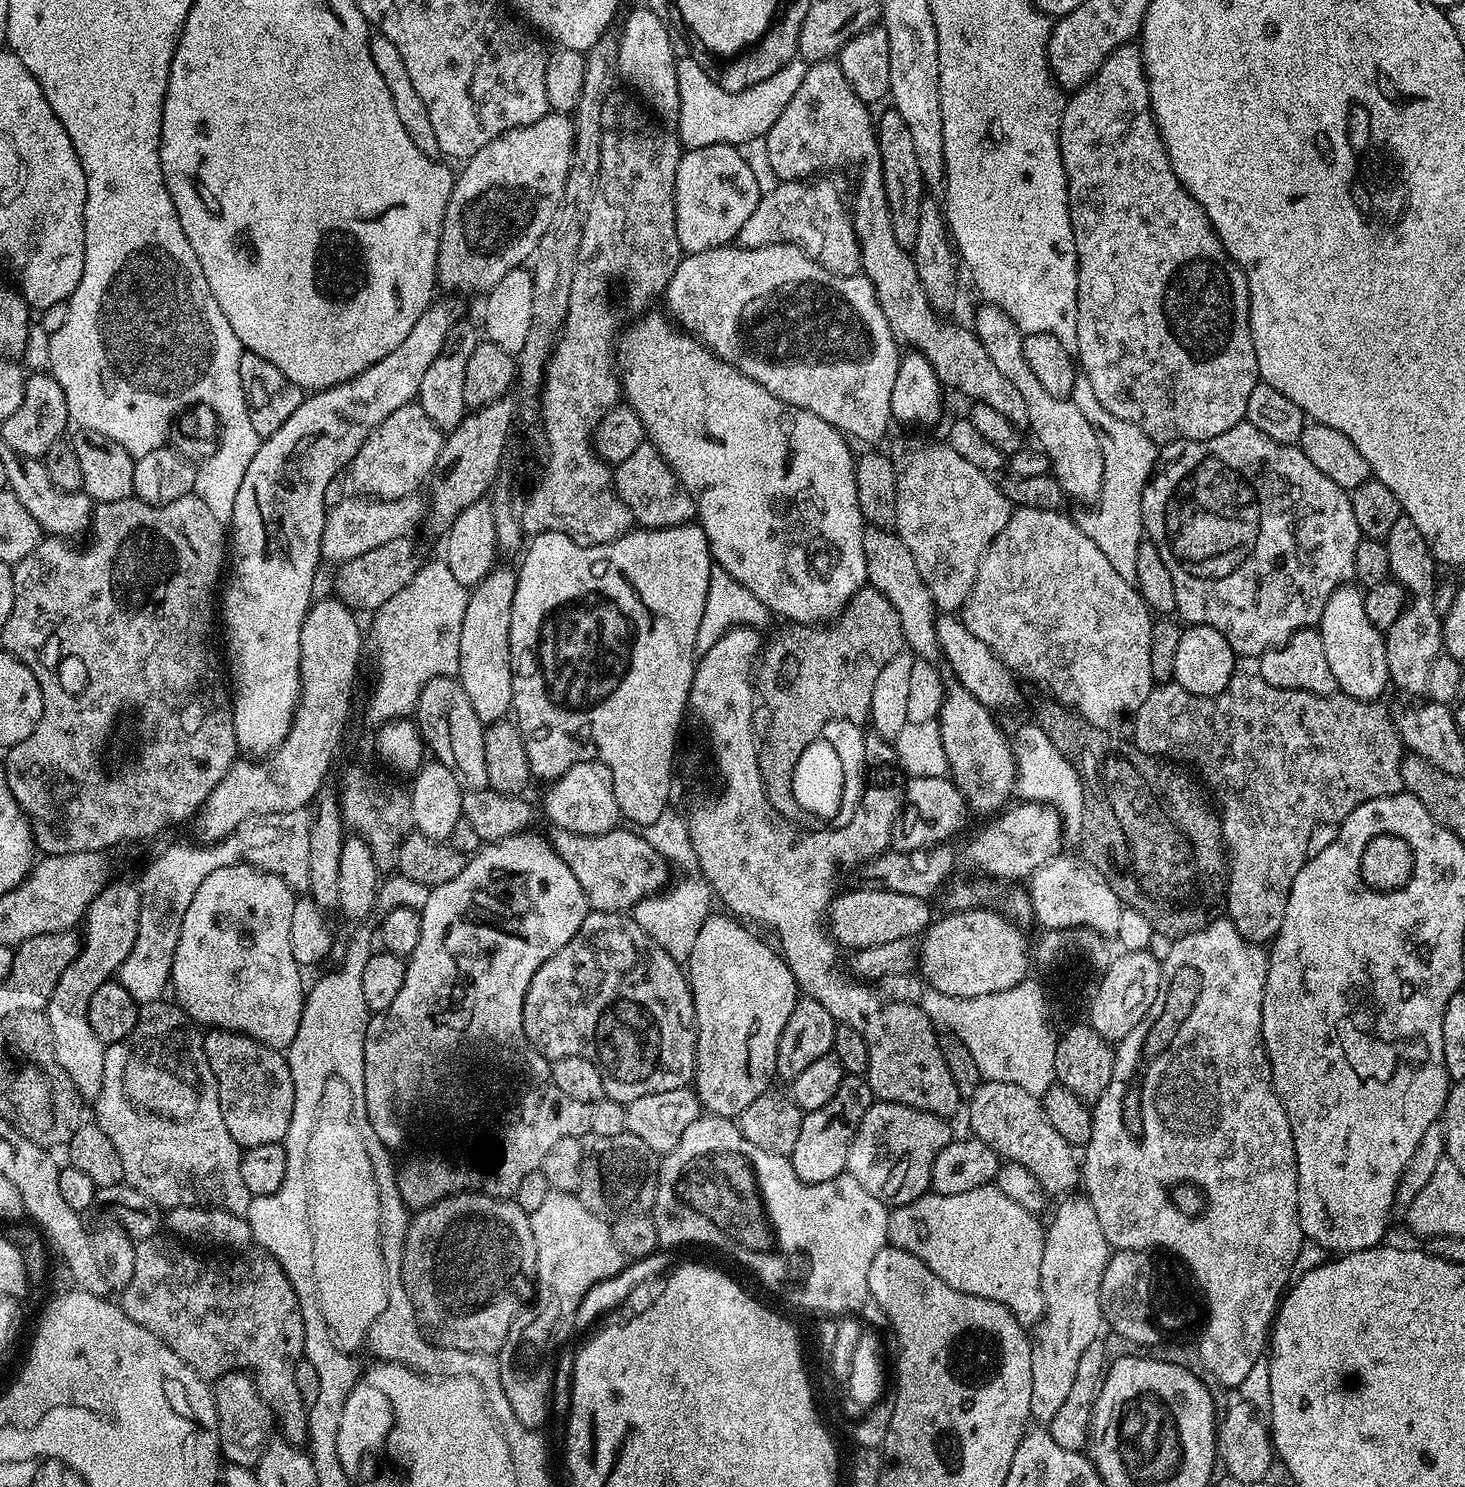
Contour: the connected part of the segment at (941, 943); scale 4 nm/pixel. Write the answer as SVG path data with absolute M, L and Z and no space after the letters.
M968 908L965 912L948 912L939 920L940 917L924 929L918 944L918 972L928 988L954 998L978 998L982 994L1010 990L1010 986L1018 986L1018 982L1029 979L1030 940L1028 944L1025 929L1004 913L991 908Z

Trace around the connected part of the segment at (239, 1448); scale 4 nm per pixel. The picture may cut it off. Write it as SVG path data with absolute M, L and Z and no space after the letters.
M228 1372L215 1380L212 1397L216 1403L220 1455L228 1464L255 1469L274 1439L274 1417L247 1372Z

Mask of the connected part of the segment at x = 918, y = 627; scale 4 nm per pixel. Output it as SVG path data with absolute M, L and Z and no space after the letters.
M868 526L862 534L862 554L866 554L868 584L885 596L898 614L907 651L922 660L939 661L942 655L935 632L938 609L930 590L926 590L926 582L922 582L922 574L918 574L918 565L910 550L906 550L906 542L902 542L893 529Z

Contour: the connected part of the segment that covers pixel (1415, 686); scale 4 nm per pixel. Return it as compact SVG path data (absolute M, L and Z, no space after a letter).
M1431 598L1424 600L1409 599L1404 605L1404 613L1384 632L1386 646L1386 666L1388 679L1393 689L1397 688L1404 696L1420 696L1426 693L1426 682L1430 675L1430 666L1442 654L1444 634L1442 618L1435 613Z

